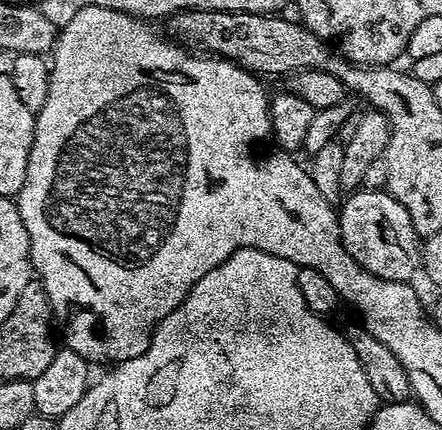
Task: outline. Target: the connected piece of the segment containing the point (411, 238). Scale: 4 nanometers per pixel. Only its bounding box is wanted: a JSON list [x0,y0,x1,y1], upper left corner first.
[338,191,421,282]

